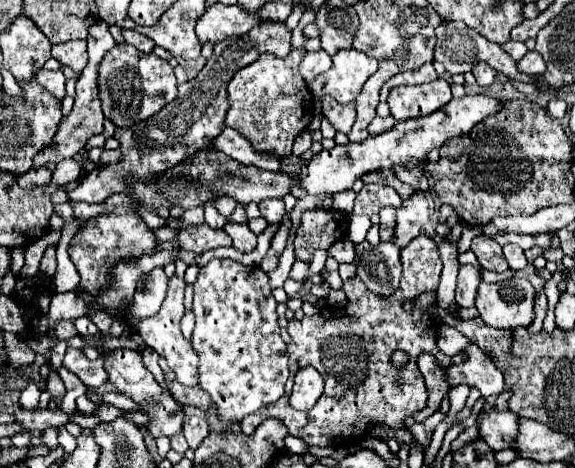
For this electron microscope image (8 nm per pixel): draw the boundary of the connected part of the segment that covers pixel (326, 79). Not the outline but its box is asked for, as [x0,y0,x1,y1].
[311,48,375,104]

